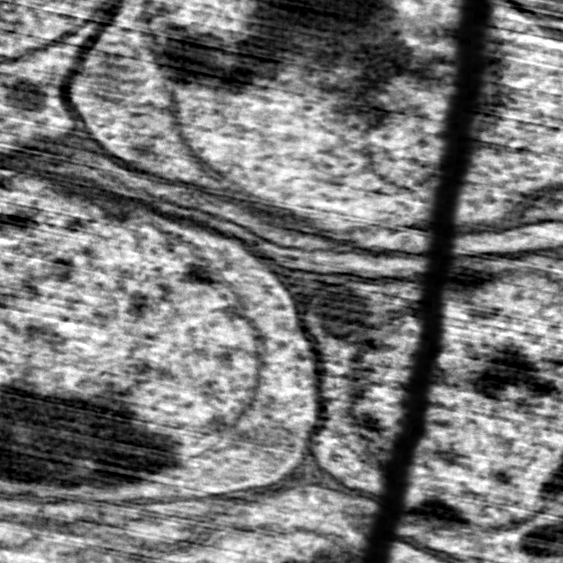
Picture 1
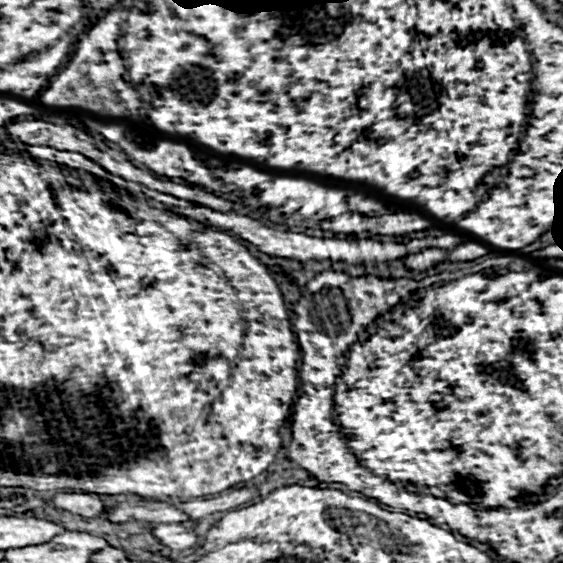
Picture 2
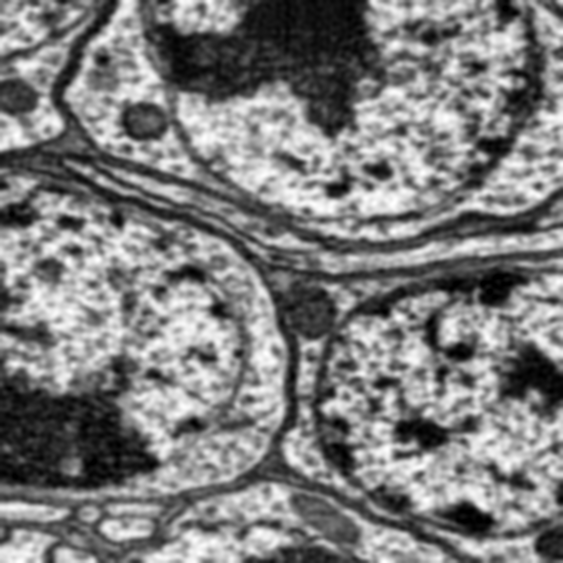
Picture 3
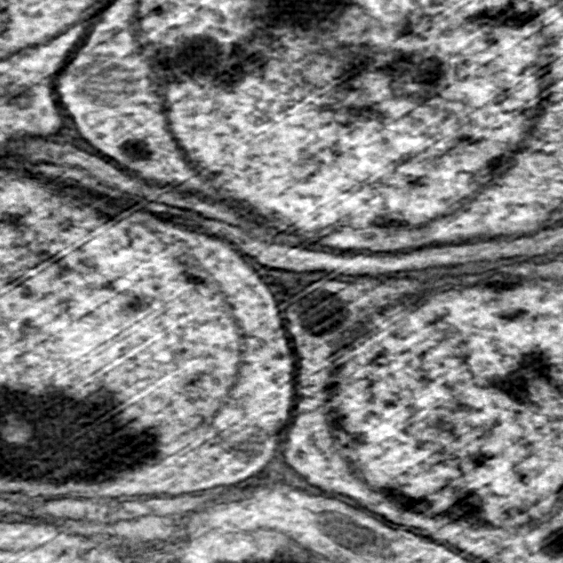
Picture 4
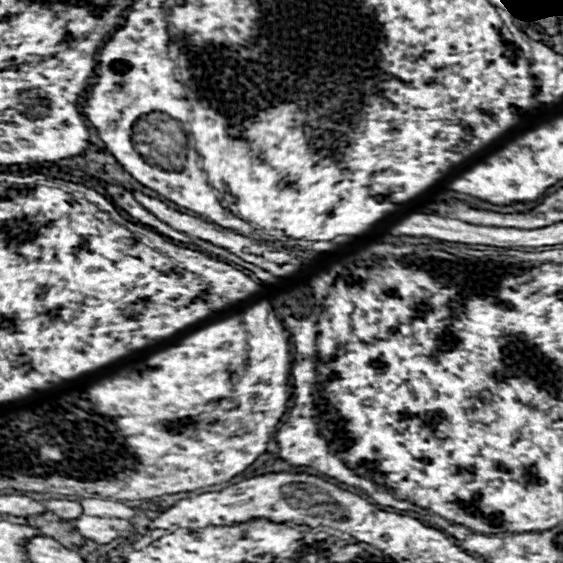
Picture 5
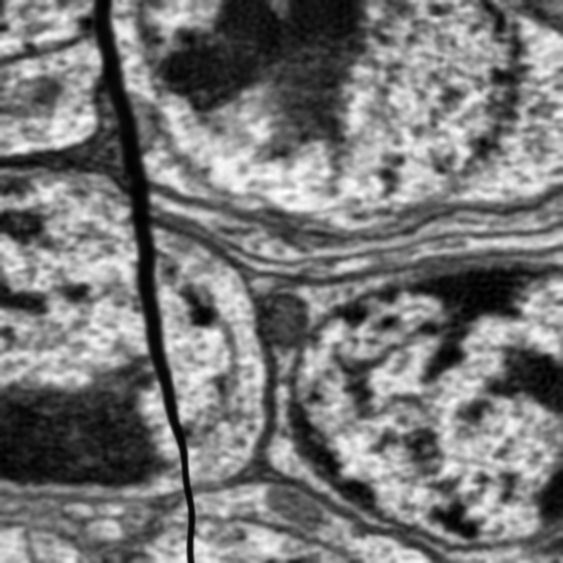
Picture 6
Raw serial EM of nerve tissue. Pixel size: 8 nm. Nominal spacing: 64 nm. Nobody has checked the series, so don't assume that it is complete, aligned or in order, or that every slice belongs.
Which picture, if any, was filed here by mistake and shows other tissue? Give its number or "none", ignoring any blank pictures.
none

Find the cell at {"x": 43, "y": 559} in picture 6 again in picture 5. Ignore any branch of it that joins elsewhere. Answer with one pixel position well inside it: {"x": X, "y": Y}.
{"x": 46, "y": 553}

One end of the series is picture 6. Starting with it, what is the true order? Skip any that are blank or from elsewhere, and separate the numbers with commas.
6, 5, 3, 1, 4, 2

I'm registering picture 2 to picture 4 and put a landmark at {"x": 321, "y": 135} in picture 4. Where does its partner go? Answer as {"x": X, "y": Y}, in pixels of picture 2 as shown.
{"x": 318, "y": 158}

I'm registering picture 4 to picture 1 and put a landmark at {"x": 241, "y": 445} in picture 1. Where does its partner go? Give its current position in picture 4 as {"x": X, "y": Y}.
{"x": 215, "y": 443}

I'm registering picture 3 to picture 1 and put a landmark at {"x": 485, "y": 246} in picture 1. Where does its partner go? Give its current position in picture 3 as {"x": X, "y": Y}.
{"x": 515, "y": 248}

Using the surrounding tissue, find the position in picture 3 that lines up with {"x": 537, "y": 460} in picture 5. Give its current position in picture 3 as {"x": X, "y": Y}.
{"x": 531, "y": 467}

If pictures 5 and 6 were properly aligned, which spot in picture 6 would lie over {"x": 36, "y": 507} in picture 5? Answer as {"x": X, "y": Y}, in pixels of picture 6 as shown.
{"x": 62, "y": 509}

